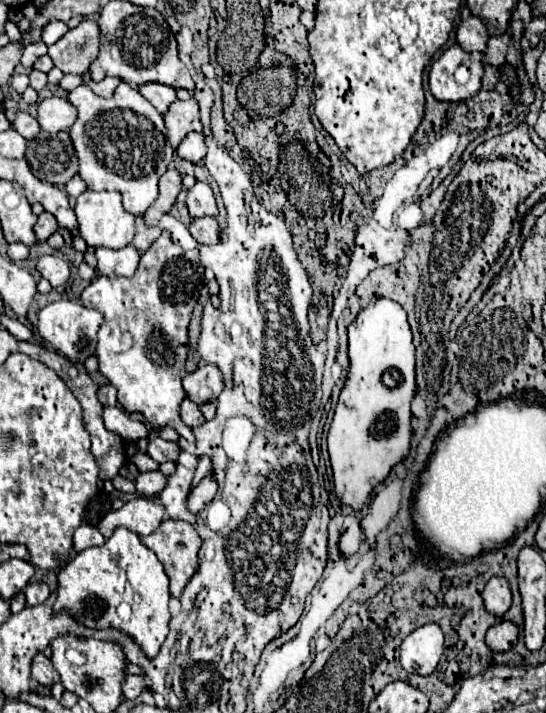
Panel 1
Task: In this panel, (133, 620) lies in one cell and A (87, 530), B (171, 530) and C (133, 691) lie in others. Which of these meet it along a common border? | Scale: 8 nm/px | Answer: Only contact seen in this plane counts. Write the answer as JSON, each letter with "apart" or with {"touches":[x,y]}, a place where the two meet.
{"A":{"touches":[90,546]},"B":{"touches":[159,562]},"C":"apart"}

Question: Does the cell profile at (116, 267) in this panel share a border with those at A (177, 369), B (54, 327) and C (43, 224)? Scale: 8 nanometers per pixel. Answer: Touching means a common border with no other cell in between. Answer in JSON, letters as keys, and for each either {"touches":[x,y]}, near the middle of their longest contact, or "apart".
{"A":{"touches":[124,276]},"B":"apart","C":"apart"}

